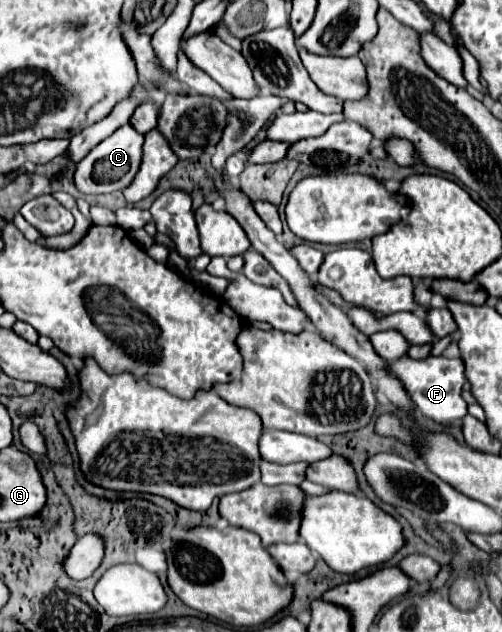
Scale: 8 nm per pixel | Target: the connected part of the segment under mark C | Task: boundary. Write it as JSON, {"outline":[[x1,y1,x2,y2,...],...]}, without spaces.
{"outline":[[131,125,119,127,113,135,103,139,97,147,93,147,89,151,87,157,83,157,77,163,77,169,75,169,75,175,73,175,77,191,83,193,83,195,105,195,105,193,125,189,133,181,135,173,139,171,141,145,143,145,141,133,137,133]]}

